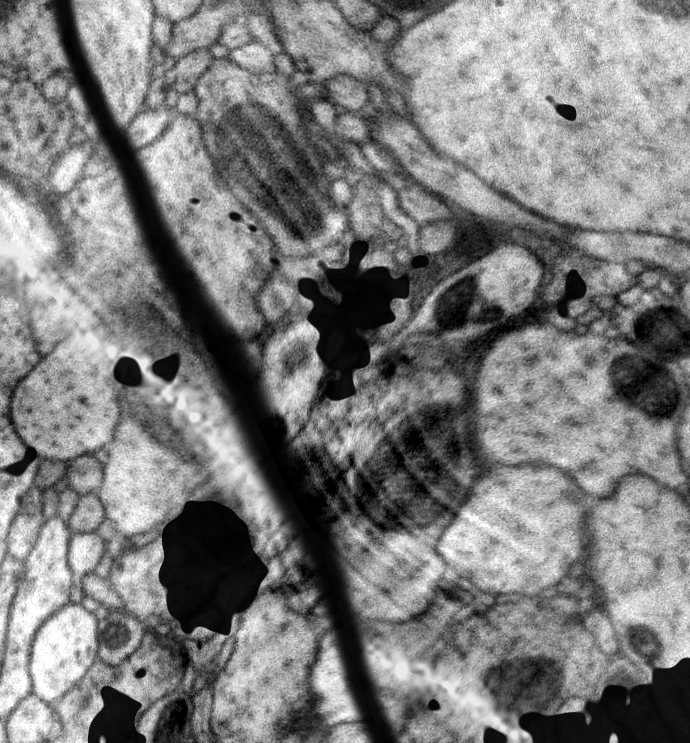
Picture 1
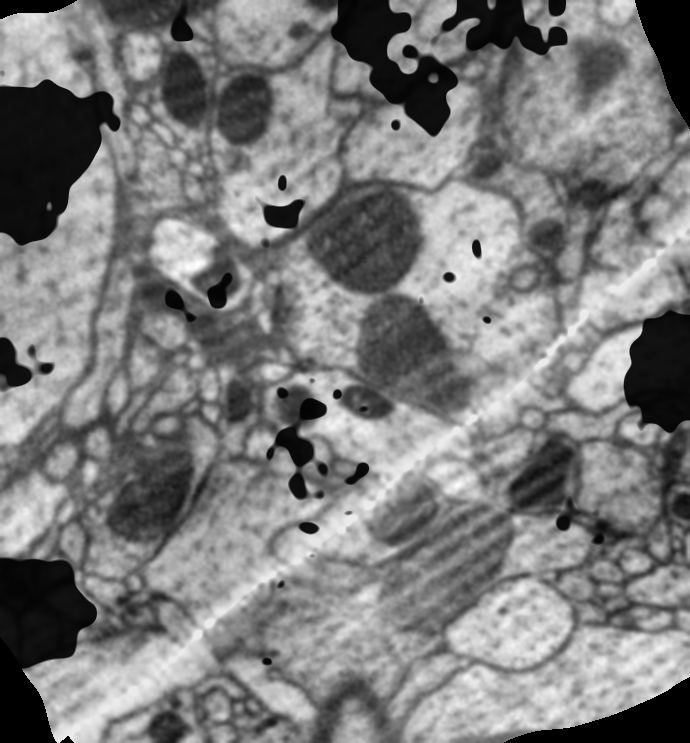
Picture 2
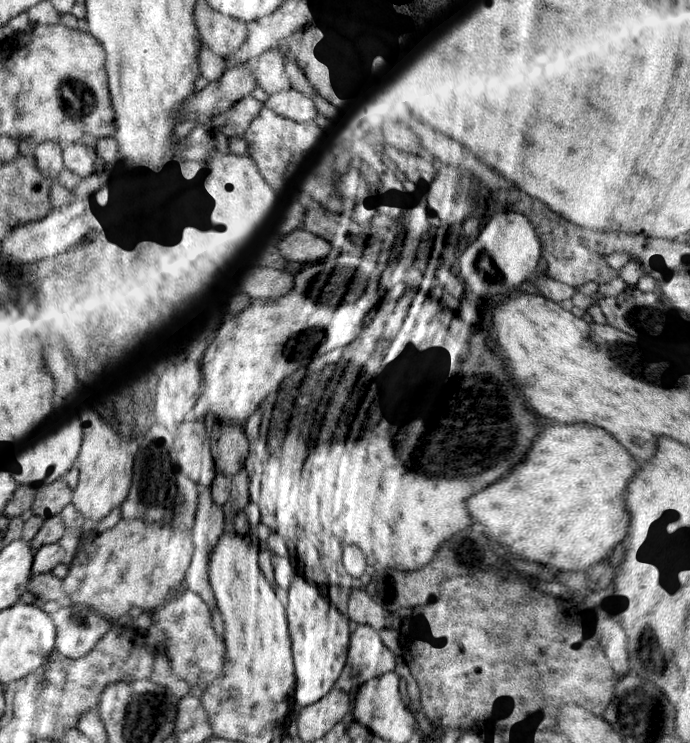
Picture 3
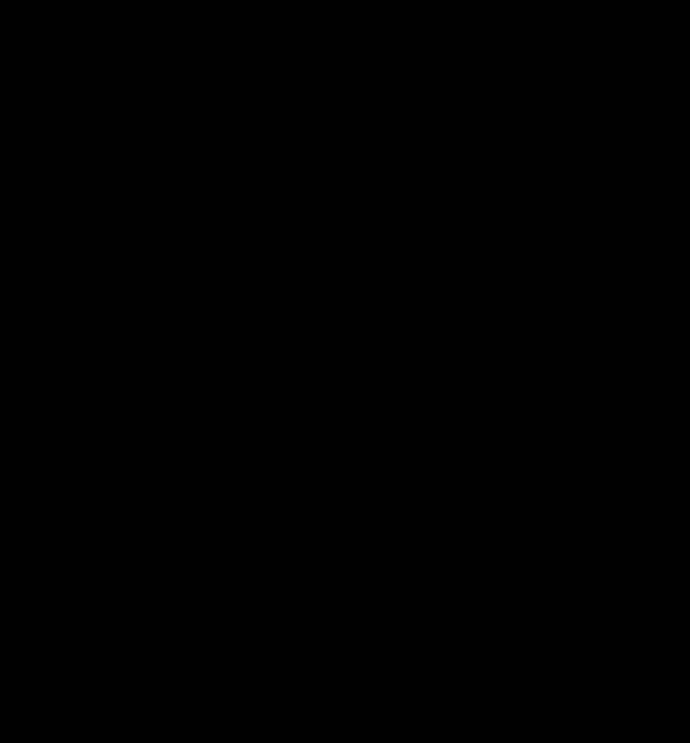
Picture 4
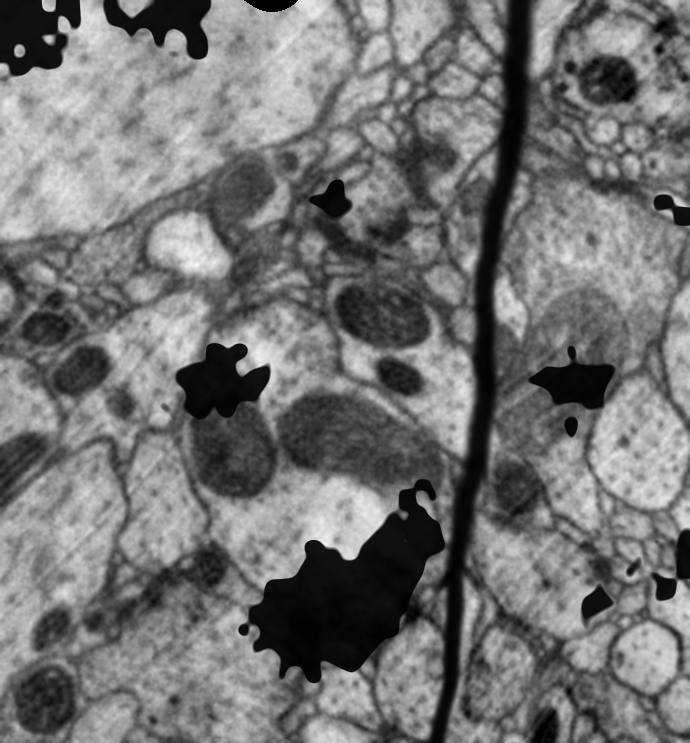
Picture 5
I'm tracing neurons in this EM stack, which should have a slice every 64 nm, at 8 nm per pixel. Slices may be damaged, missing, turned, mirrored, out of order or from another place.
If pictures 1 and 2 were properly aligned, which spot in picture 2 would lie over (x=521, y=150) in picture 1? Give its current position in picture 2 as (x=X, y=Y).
(x=57, y=269)

